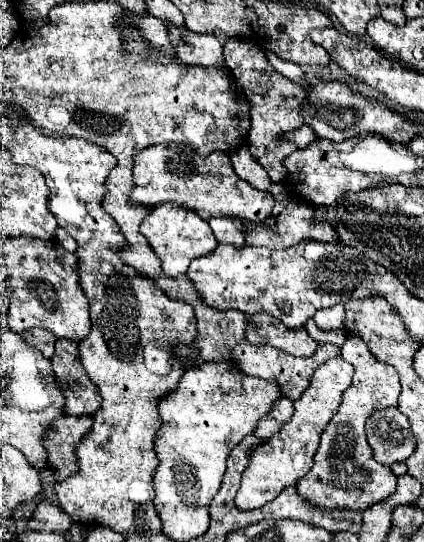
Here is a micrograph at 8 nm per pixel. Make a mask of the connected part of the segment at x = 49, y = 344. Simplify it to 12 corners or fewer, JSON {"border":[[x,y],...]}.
{"border":[[44,329],[22,333],[24,341],[38,347],[44,357],[54,353],[56,335]]}

